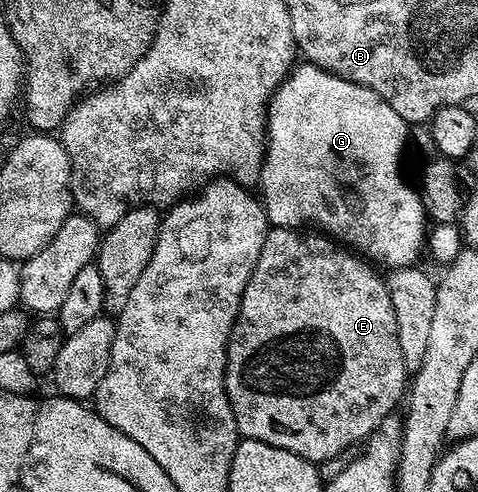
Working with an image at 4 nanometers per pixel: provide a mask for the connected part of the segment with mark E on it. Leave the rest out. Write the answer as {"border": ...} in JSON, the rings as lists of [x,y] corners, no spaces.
{"border":[[[271,227],[266,233],[264,250],[260,250],[260,258],[256,262],[256,270],[252,270],[252,278],[248,278],[248,286],[244,286],[238,317],[226,347],[226,393],[232,406],[232,418],[236,418],[239,437],[268,442],[280,450],[292,450],[292,454],[300,454],[300,458],[305,460],[321,462],[353,449],[353,444],[361,445],[374,433],[376,426],[384,422],[384,418],[395,415],[394,407],[403,403],[408,392],[408,373],[404,354],[400,354],[400,338],[396,334],[396,310],[392,310],[392,298],[385,279],[381,275],[378,277],[379,269],[349,247],[325,235],[305,236],[304,233],[297,228],[276,227]]]}

